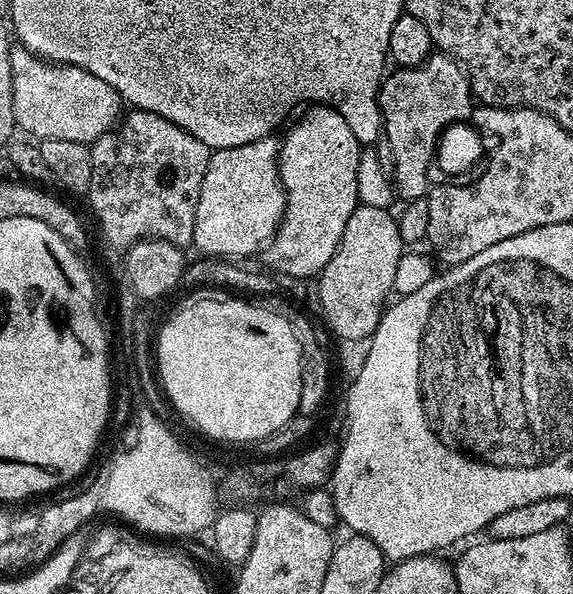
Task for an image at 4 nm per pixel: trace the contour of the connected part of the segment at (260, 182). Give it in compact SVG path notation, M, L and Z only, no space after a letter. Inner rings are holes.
M275 134L262 137L258 141L250 141L250 145L234 145L234 149L222 149L221 151L212 151L208 156L208 172L202 177L200 186L200 200L196 206L196 216L194 217L194 237L192 238L192 247L195 248L201 256L204 257L236 257L232 255L252 255L256 250L259 252L267 243L272 240L276 234L278 225L284 216L284 186L280 183L280 139Z

